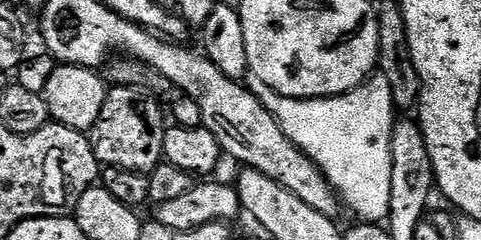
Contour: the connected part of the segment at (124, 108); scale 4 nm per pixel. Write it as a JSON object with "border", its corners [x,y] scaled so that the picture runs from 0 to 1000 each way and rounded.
{"border":[[[237,358],[220,388],[206,500],[181,571],[193,608],[204,679],[212,696],[264,700],[291,725],[308,725],[341,663],[339,583],[347,538],[347,475],[337,429],[314,392],[281,367]]]}

